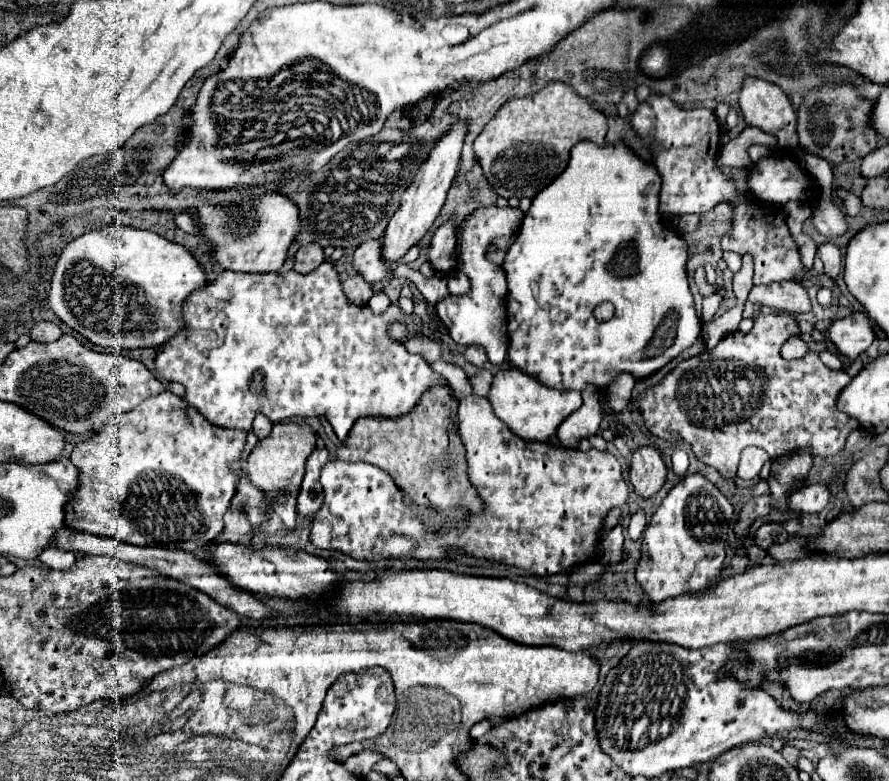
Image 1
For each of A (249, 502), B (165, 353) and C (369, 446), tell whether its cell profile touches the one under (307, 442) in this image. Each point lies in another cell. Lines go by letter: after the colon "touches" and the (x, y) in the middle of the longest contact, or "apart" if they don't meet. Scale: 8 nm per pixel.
A: touches (256, 487)
B: touches (283, 421)
C: apart

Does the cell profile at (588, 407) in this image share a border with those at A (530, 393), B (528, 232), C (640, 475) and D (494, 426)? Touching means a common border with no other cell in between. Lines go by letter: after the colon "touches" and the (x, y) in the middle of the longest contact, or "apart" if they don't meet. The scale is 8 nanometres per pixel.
A: touches (571, 412)
B: touches (592, 383)
C: apart
D: touches (567, 446)

